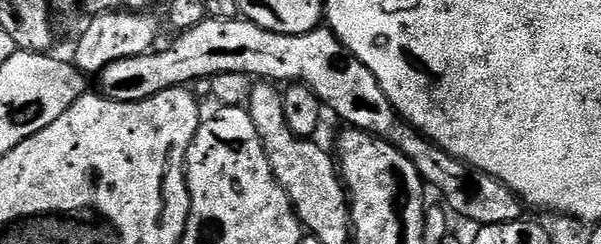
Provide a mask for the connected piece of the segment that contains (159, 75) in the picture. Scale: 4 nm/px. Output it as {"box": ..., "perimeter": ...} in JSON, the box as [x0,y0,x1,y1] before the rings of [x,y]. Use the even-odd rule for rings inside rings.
{"box":[98,16,525,227],"perimeter":[[[243,16],[234,18],[207,17],[194,28],[177,33],[175,37],[176,39],[165,50],[157,49],[155,52],[114,60],[114,64],[110,64],[98,75],[98,82],[104,85],[103,93],[107,97],[113,98],[115,102],[137,102],[138,100],[146,100],[150,96],[158,96],[158,92],[166,92],[175,86],[187,87],[189,84],[195,84],[201,80],[211,80],[218,73],[228,72],[244,73],[251,75],[253,79],[271,80],[276,84],[284,82],[283,84],[310,86],[312,91],[319,96],[321,103],[327,109],[329,106],[351,129],[377,134],[380,138],[385,138],[391,146],[402,151],[418,168],[421,180],[431,189],[433,186],[444,197],[442,199],[443,205],[451,213],[453,210],[458,217],[465,218],[468,222],[476,222],[477,227],[489,226],[490,224],[510,224],[521,221],[525,217],[524,202],[505,182],[486,172],[475,170],[474,167],[468,166],[462,160],[450,156],[450,152],[446,152],[442,147],[433,144],[413,126],[405,124],[390,104],[386,92],[382,92],[382,84],[378,84],[374,72],[370,72],[370,68],[366,68],[366,64],[362,64],[362,60],[358,60],[358,56],[354,56],[345,48],[342,40],[331,28],[317,28],[305,34],[290,36],[289,34],[270,32],[266,28],[248,21]]]}

